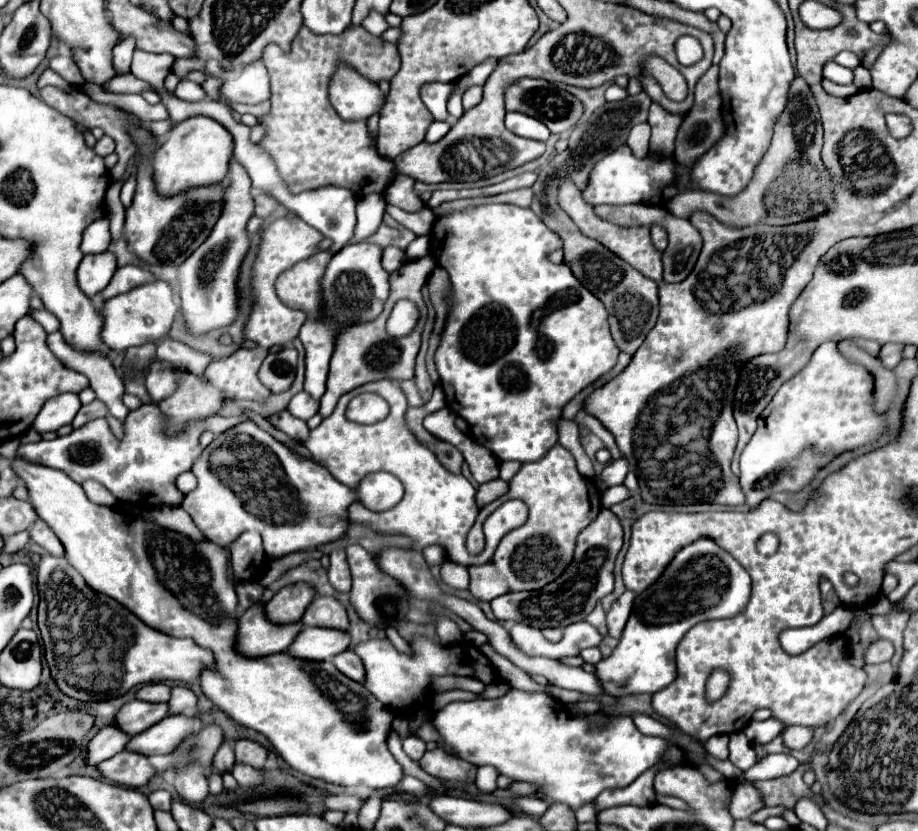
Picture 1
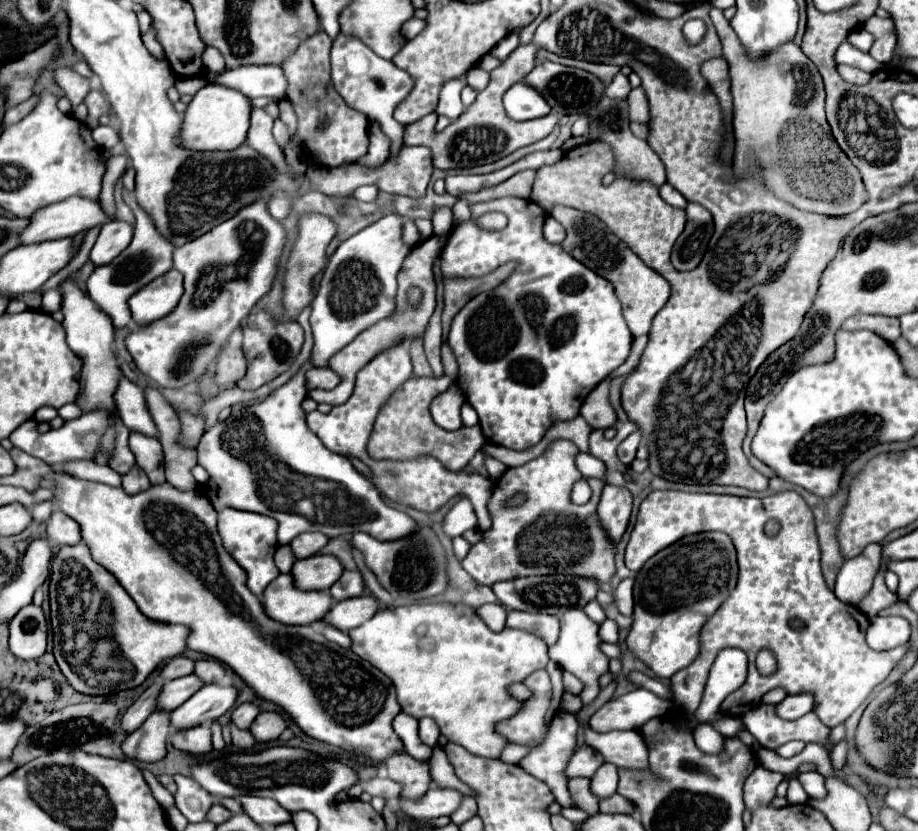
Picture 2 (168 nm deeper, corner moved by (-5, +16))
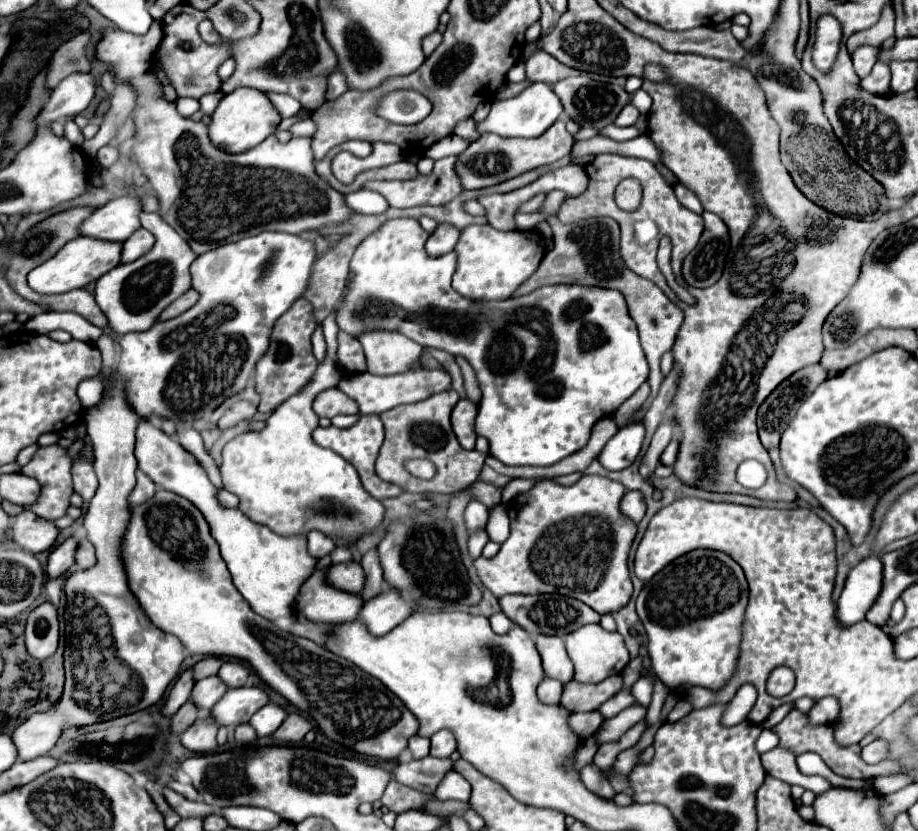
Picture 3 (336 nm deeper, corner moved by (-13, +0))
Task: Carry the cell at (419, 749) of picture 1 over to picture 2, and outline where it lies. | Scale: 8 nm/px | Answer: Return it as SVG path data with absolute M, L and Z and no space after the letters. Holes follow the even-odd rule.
M421 718L419 720L419 736L421 736L421 740L423 740L423 744L427 744L427 746L435 746L437 744L437 738L439 738L439 726L431 720L431 718Z

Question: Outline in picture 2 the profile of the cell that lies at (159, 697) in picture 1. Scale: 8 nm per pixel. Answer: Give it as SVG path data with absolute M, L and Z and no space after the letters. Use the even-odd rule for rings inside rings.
M177 656L177 658L173 658L169 664L165 664L165 668L163 668L163 672L161 672L161 678L163 678L163 680L181 678L181 676L191 674L193 668L195 668L195 660L193 660L193 658Z

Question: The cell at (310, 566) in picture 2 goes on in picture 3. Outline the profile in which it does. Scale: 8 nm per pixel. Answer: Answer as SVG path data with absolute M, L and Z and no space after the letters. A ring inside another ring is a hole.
M357 562L333 564L327 568L325 576L329 576L329 584L333 588L341 588L345 592L359 592L363 588L363 568Z

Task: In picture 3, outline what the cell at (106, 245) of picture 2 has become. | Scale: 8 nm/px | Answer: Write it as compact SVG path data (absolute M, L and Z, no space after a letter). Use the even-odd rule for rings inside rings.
M139 228L129 240L123 242L123 250L121 250L121 264L129 264L129 262L135 262L139 256L147 254L153 246L155 238L151 232L147 232L145 228Z

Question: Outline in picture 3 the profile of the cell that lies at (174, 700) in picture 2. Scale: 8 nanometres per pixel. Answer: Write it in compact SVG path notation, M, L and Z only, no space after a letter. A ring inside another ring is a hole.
M209 676L199 680L193 686L189 700L193 700L193 704L197 704L199 710L211 710L225 692L227 692L227 686L217 676Z

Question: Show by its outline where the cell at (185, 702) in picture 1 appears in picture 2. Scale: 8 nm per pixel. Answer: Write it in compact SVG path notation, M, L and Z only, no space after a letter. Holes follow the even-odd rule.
M205 658L205 660L199 660L199 662L195 664L195 674L201 674L201 680L203 680L205 684L221 682L223 676L225 676L225 666L219 664L219 660Z

